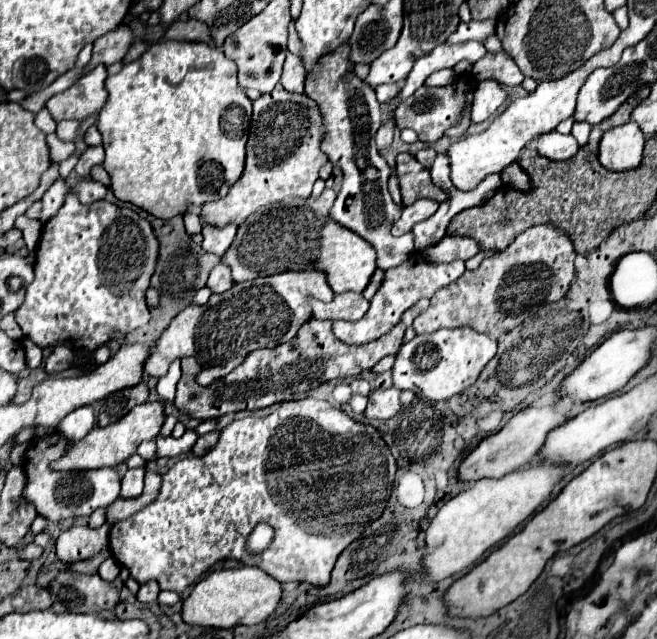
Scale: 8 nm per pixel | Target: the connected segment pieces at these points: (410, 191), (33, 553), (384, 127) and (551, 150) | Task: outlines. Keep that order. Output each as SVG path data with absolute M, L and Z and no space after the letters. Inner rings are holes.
M399 154L395 170L399 174L403 206L409 206L421 198L429 198L439 203L447 199L446 192L431 182L429 170L421 166L411 154Z
M27 544L25 548L19 550L17 556L19 556L19 558L27 558L27 560L31 562L31 560L37 560L41 554L43 554L43 548L39 548L37 544Z
M393 118L381 124L381 128L377 130L377 138L375 138L379 150L389 148L389 144L391 144L391 140L393 140L393 130L395 130L395 120L393 120Z
M553 130L551 134L541 136L537 140L537 150L543 156L549 156L551 160L569 160L569 158L573 158L573 154L577 154L579 144L571 134L561 136Z

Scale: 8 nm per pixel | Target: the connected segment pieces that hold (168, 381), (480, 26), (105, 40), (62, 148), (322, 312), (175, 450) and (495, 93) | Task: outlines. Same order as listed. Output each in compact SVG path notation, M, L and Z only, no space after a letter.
M173 362L169 374L163 376L163 378L157 382L157 394L159 394L165 402L173 402L173 398L175 398L175 386L177 386L179 378L181 378L179 362Z
M471 20L471 22L459 22L457 30L447 38L447 44L459 44L467 40L481 42L485 36L495 32L495 20Z
M121 24L117 30L101 36L101 38L95 42L93 58L91 58L89 64L85 66L83 74L91 72L97 64L111 66L111 64L115 64L115 62L121 62L133 42L135 42L135 36L133 36L131 28L125 26L125 24Z
M49 134L47 136L47 144L49 144L49 156L53 162L63 162L65 158L71 156L71 152L75 150L75 144L73 142L63 142L59 140L55 134Z
M341 292L329 304L311 300L311 306L313 306L313 318L347 320L347 322L359 320L369 310L369 302L363 298L363 294L353 294L353 292Z
M187 430L183 434L183 438L175 440L173 436L169 438L157 438L157 458L163 458L163 456L179 456L181 452L189 452L191 446L195 444L197 440L197 434L193 430Z
M495 80L478 82L473 100L473 122L487 120L507 99L507 93Z

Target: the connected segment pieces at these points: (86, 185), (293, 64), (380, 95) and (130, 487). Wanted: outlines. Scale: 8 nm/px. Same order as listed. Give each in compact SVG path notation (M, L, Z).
M81 180L71 190L73 190L73 194L77 194L77 198L83 204L91 204L95 200L103 200L105 194L107 194L107 188L101 182L95 182L95 180Z
M287 52L287 60L283 66L283 74L281 74L281 84L285 90L289 92L303 92L305 84L303 84L303 62L299 56Z
M381 84L381 86L377 86L375 92L377 92L377 100L379 100L381 104L385 104L385 102L389 102L391 98L397 96L399 84Z
M145 468L127 470L127 474L121 480L121 498L137 498L143 492L143 478Z

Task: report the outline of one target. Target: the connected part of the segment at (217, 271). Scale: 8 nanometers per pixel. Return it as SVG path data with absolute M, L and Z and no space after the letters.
M219 264L211 270L211 276L209 276L209 282L207 282L209 290L213 294L223 294L227 292L231 286L233 286L233 280L231 280L231 270L225 266L225 264Z

